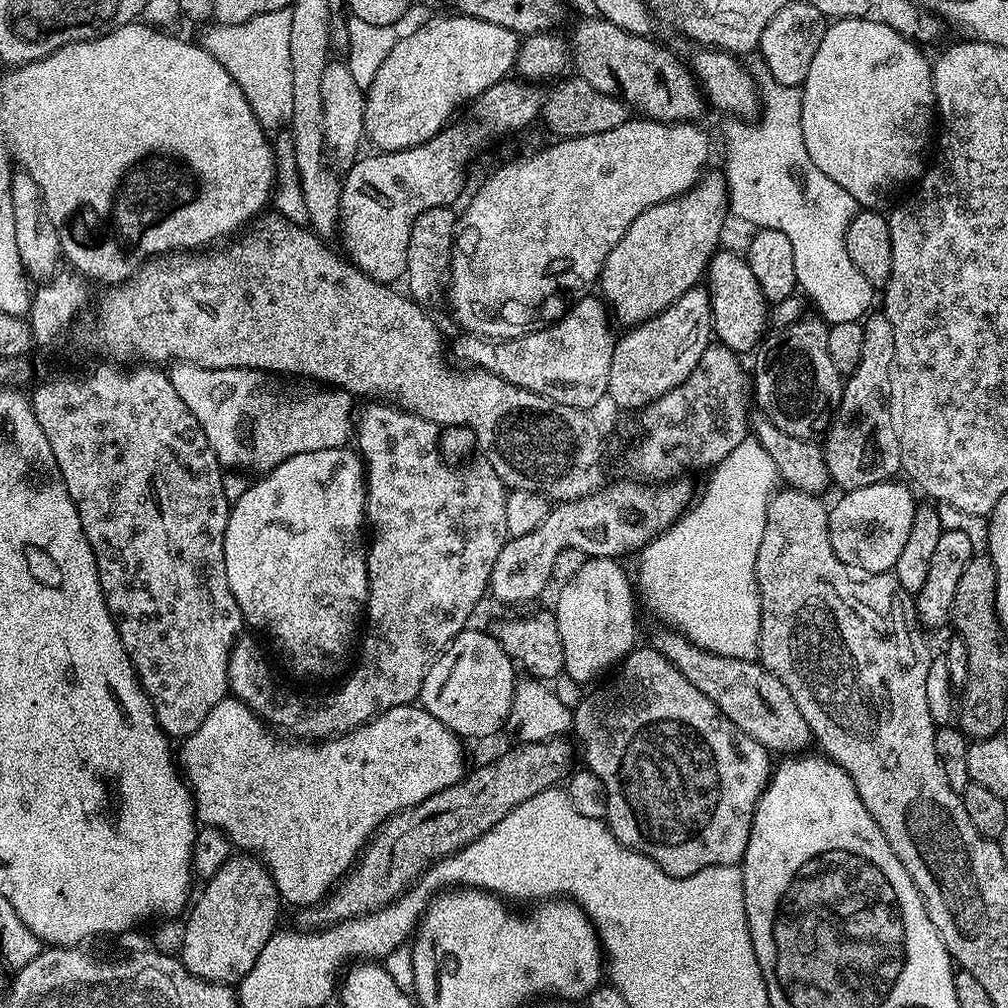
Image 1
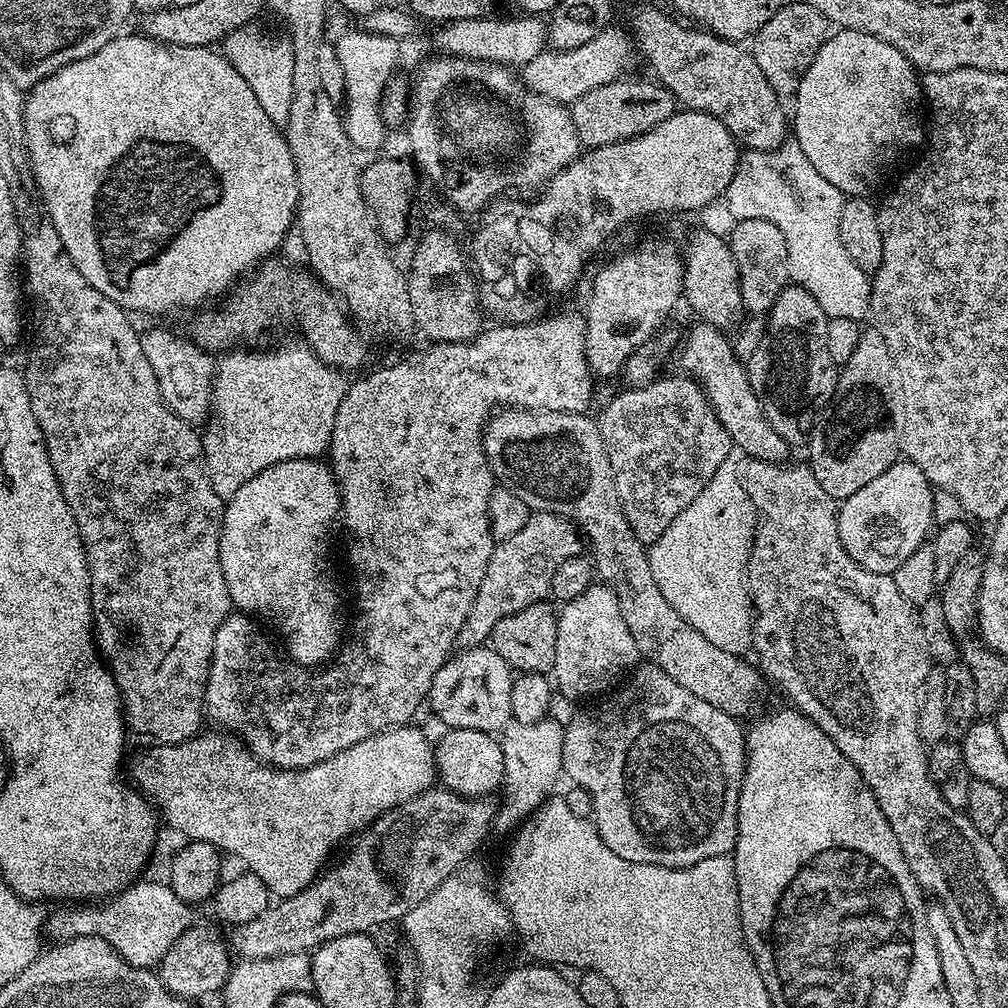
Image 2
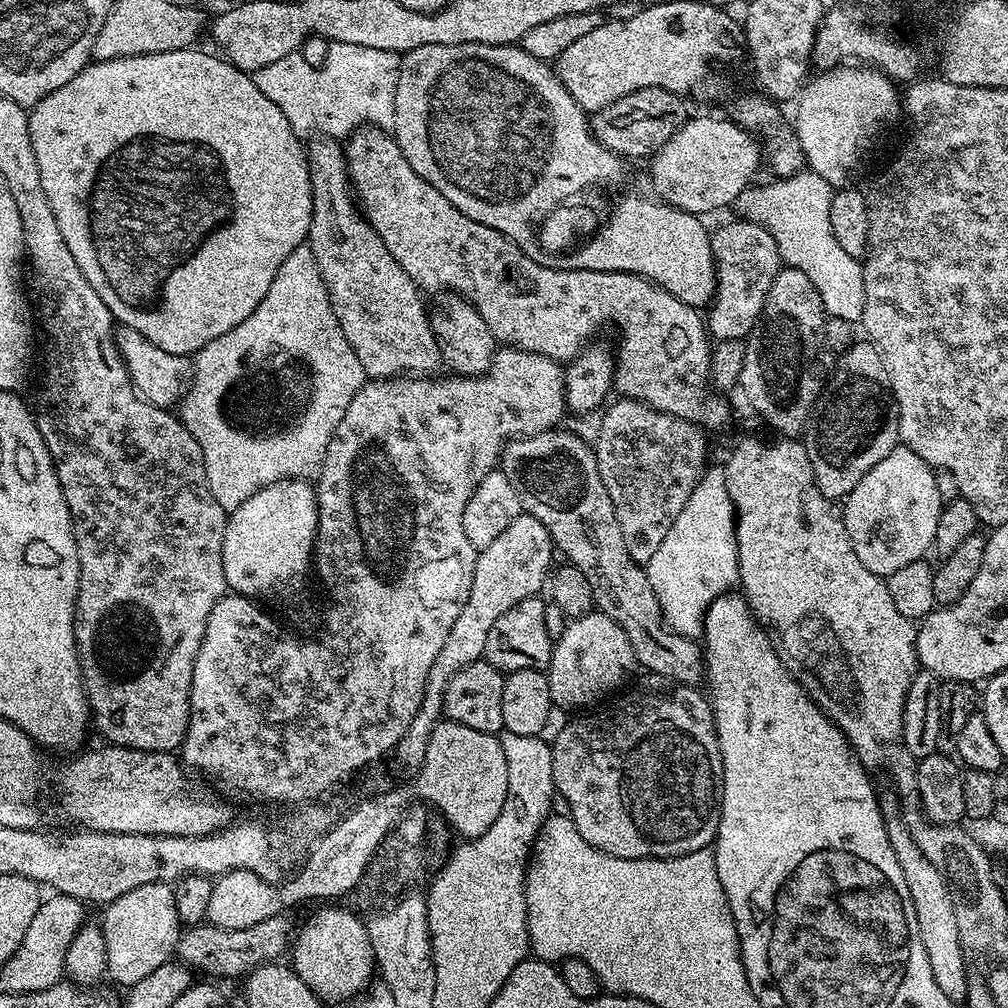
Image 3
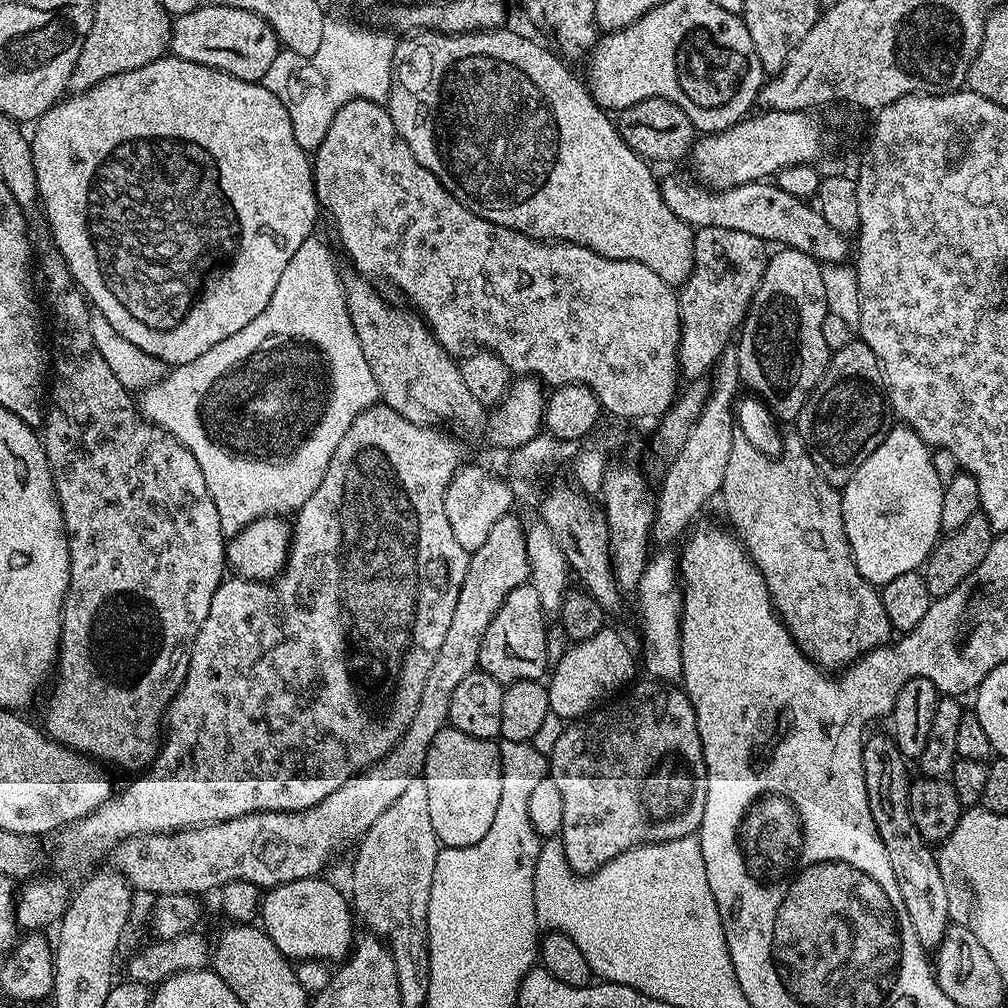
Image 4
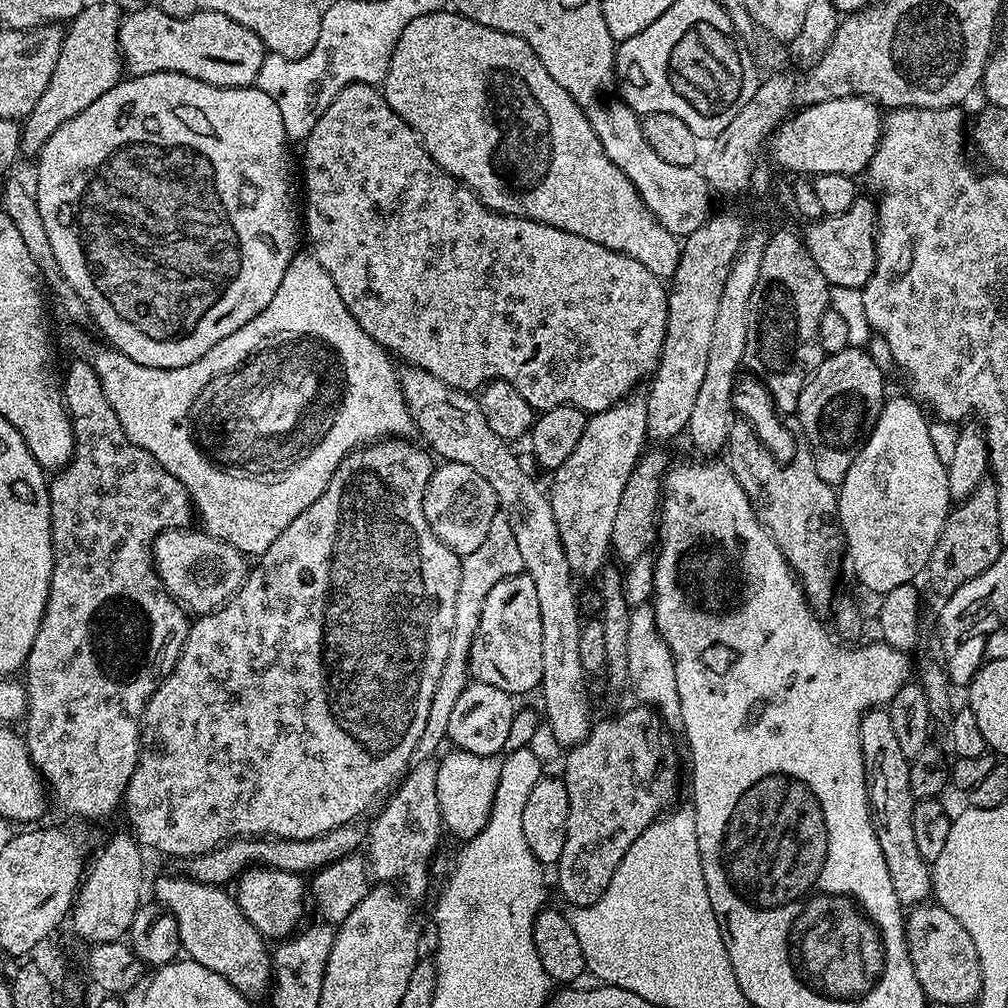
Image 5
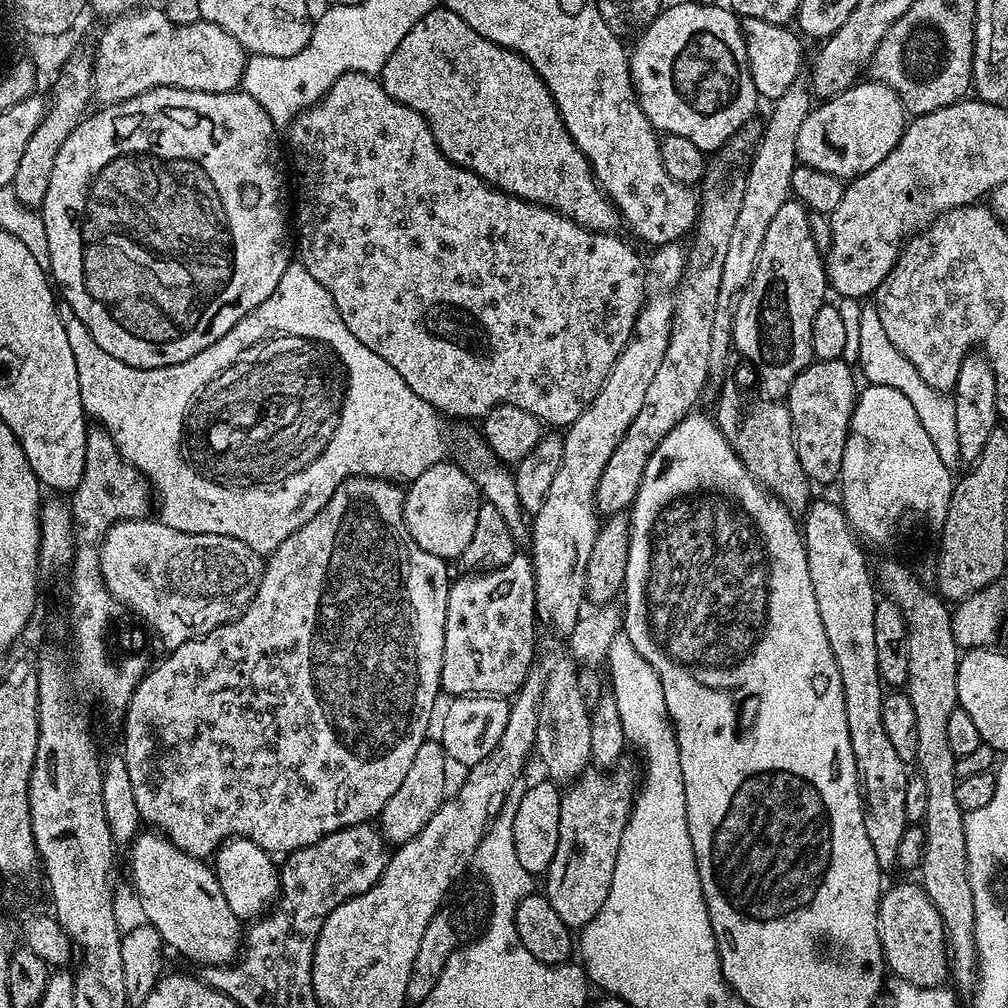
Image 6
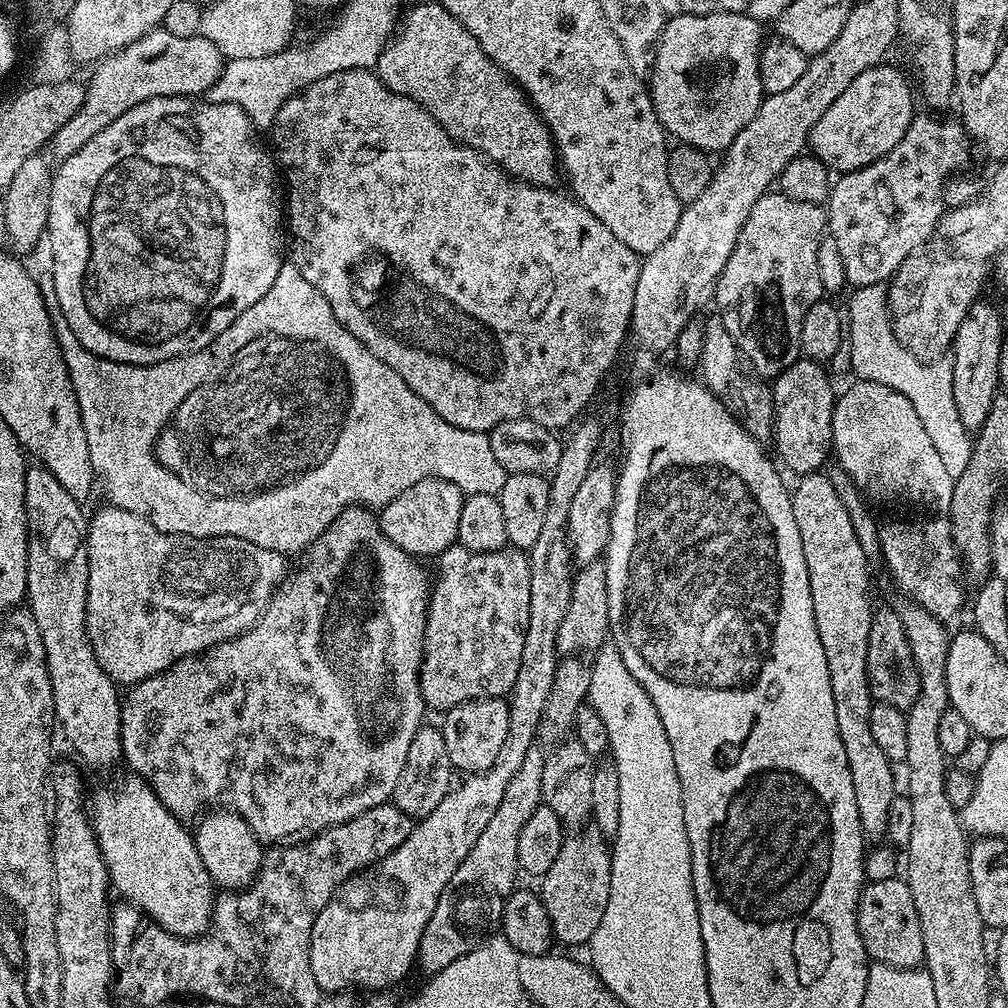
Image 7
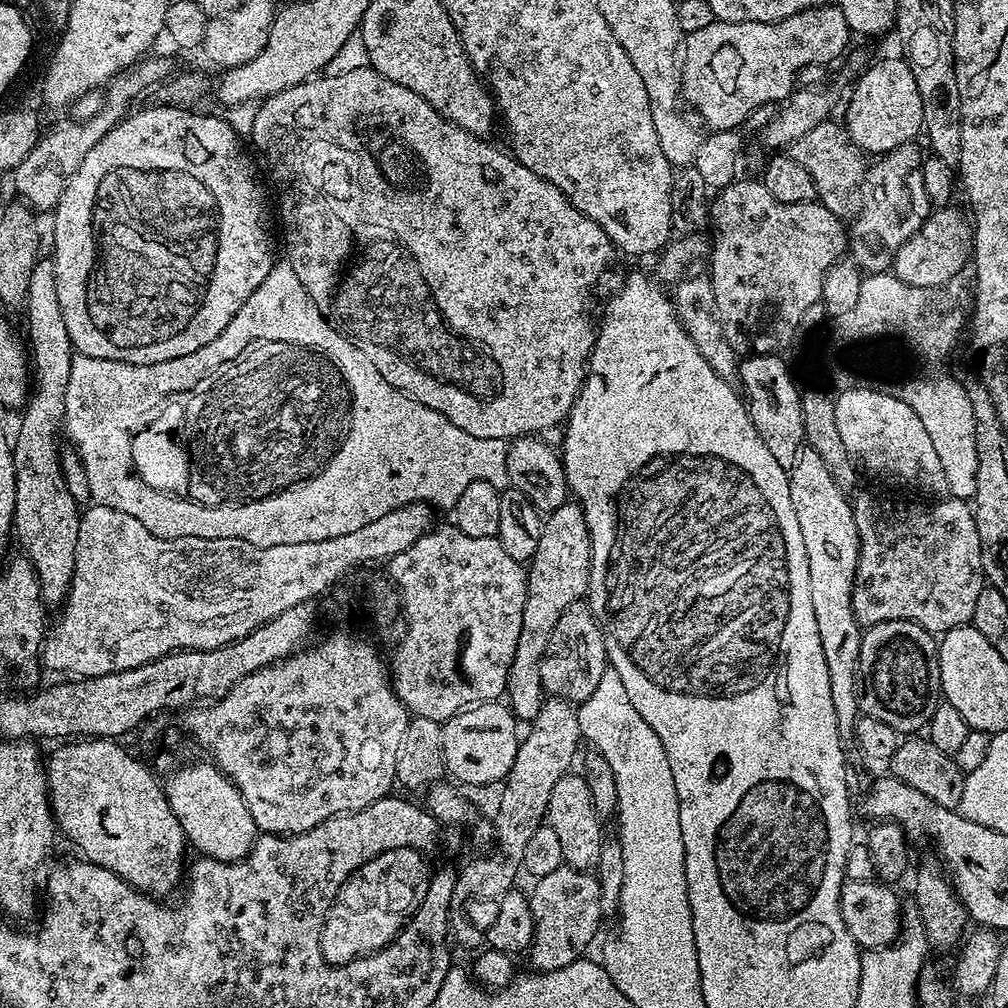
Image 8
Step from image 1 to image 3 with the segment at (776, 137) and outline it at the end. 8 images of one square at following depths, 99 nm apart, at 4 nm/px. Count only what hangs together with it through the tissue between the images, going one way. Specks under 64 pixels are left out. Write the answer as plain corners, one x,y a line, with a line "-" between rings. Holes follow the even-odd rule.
811,170
771,182
773,184
765,188
750,186
746,189
736,199
735,215
761,224
772,235
781,261
789,268
802,270
802,274
814,282
814,290
818,290
818,298
822,298
822,306
828,316
859,322
866,302
864,270
861,261
850,258
850,254
838,246
838,238
834,238
834,230
830,226
832,185

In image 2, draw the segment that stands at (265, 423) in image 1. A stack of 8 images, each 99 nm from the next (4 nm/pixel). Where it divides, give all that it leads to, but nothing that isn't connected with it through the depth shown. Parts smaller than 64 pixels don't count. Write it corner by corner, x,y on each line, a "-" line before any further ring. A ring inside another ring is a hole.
152,328
147,333
141,335
142,350
146,350
146,358
150,358
150,367
154,369
154,378
158,378
158,390
162,390
162,398
182,419
188,421
189,425
200,426
209,419
210,416
210,393
212,391
212,381
214,379
214,360
209,353
192,343
191,339
176,340
172,332
167,332
164,328

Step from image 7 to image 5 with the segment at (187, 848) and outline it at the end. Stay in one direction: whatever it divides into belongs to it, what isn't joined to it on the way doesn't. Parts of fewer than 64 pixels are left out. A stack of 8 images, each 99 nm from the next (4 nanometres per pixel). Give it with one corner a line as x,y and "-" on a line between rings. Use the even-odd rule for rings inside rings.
187,875
164,876
156,884
155,899
172,913
178,926
180,946
187,959
206,966
206,970
214,970
214,974
222,974
230,986
234,986
242,995
257,998
272,987
272,954
266,938
252,925
250,918
242,914
235,895
231,891
214,884
203,884

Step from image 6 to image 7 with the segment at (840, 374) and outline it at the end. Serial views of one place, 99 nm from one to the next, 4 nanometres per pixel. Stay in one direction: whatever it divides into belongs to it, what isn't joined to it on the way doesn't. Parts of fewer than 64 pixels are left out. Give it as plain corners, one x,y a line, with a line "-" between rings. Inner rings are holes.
801,358
770,384
774,402
775,455
778,460
780,455
779,463
796,472
797,477
819,473
829,463
832,452
832,419
838,392
832,389
832,380
824,373
824,368
823,363

